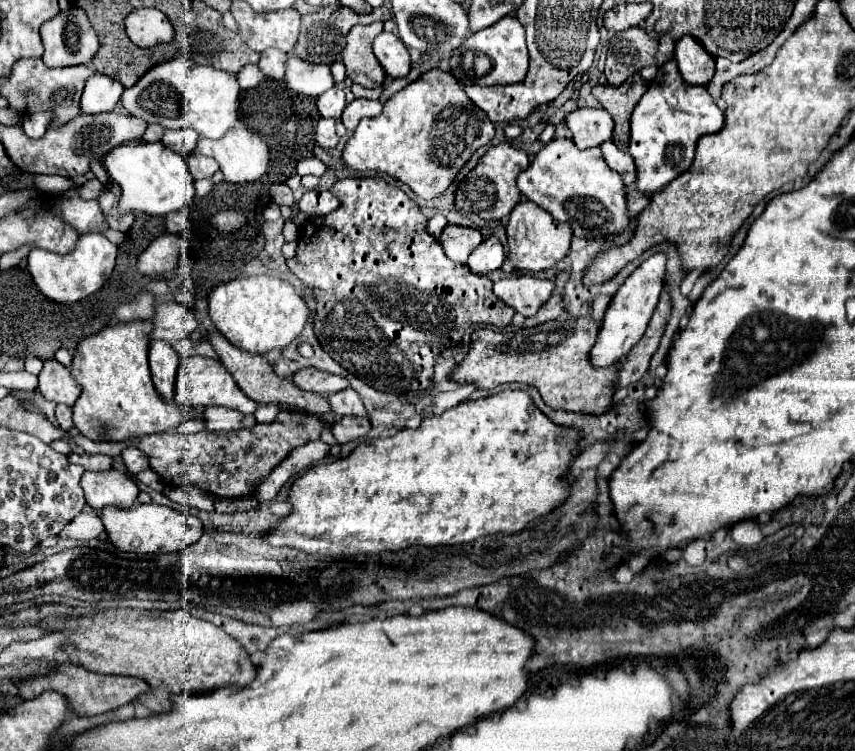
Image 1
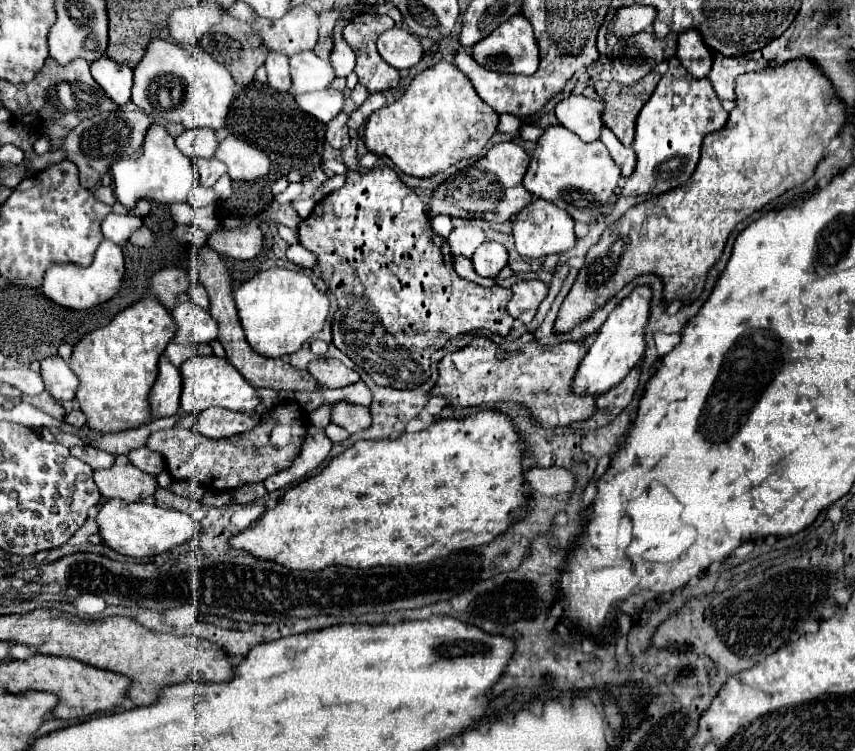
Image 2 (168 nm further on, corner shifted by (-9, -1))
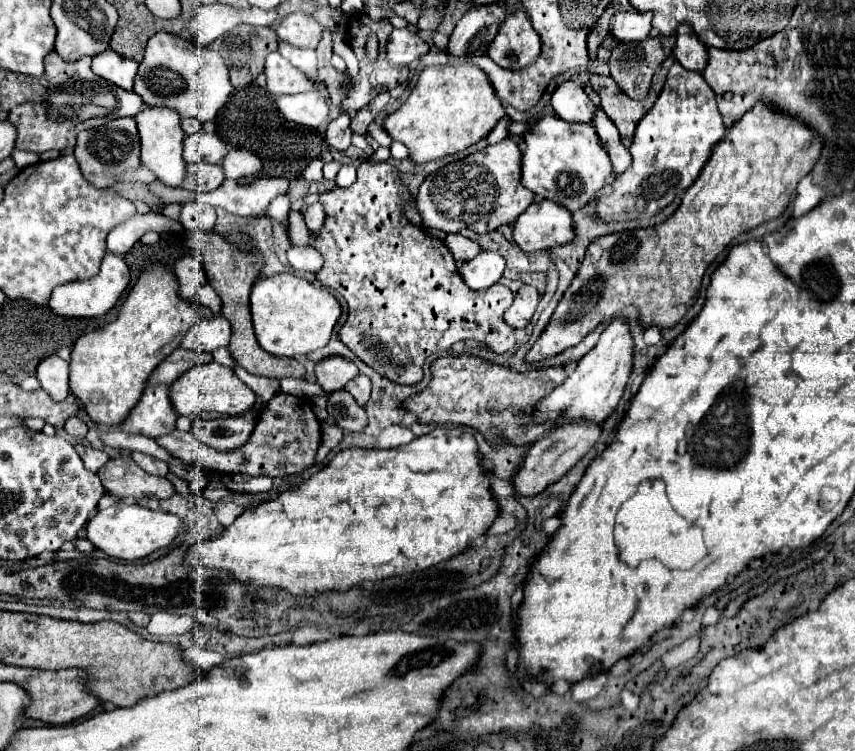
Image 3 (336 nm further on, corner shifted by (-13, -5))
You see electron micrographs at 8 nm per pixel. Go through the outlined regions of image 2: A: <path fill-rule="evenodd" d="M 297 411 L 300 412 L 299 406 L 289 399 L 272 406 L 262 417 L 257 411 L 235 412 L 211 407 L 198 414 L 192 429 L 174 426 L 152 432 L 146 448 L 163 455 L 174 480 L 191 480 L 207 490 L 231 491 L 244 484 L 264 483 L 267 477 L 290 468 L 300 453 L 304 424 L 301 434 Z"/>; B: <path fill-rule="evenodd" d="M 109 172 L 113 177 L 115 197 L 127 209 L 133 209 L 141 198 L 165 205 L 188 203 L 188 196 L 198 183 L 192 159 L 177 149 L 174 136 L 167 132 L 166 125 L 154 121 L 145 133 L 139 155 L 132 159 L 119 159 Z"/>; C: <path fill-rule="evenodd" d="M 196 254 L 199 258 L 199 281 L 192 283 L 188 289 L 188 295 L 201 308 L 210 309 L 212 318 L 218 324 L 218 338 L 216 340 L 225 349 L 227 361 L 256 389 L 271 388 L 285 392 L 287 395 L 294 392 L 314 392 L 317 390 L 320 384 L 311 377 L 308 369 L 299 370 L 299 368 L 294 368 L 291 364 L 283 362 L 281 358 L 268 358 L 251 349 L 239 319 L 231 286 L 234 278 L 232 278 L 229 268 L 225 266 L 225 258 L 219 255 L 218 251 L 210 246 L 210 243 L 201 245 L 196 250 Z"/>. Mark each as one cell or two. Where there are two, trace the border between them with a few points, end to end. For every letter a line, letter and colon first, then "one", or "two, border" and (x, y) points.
A: two, border (261, 417), (253, 428), (243, 433), (237, 433), (234, 436), (212, 438), (191, 429)
B: one
C: two, border (199, 280), (206, 289), (210, 308)

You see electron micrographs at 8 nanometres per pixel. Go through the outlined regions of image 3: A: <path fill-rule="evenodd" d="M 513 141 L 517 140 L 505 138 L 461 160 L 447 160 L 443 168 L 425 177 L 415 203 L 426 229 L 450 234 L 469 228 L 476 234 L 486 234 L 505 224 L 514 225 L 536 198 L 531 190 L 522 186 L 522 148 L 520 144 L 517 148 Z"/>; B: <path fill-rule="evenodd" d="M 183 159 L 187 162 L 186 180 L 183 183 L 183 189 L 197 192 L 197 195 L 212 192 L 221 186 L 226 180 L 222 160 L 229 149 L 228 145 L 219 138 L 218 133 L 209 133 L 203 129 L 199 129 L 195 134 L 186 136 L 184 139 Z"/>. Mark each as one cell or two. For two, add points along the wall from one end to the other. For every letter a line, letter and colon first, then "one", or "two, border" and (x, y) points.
A: one
B: two, border (220, 164), (198, 161), (187, 165)

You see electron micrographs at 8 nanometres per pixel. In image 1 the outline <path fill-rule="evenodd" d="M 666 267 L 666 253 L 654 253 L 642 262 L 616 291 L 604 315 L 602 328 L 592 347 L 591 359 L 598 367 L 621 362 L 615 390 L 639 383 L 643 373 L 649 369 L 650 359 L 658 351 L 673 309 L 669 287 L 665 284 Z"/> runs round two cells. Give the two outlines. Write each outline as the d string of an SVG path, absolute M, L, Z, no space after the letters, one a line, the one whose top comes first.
M654 253L649 259L642 262L640 267L636 267L616 291L611 299L609 309L604 315L597 341L592 347L591 359L595 365L607 367L621 362L634 348L634 345L640 341L648 328L654 310L656 310L661 292L666 286L666 267L666 253Z
M665 286L644 335L621 361L615 390L622 389L623 387L629 388L631 384L639 383L643 373L649 369L650 359L658 351L658 346L662 336L664 336L664 330L668 325L672 309L673 303L669 287Z

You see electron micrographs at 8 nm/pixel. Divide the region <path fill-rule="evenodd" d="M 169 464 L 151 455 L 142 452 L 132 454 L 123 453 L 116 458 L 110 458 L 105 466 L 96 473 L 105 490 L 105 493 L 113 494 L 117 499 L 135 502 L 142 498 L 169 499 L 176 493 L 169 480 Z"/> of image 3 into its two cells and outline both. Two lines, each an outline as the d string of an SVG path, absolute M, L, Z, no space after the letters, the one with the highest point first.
M142 452L132 453L132 458L139 468L142 468L147 474L153 476L167 477L169 474L169 464L151 455L144 454Z
M127 453L110 458L96 474L105 493L113 494L117 499L135 502L147 497L160 501L176 493L168 478L147 474L136 466L132 455Z

